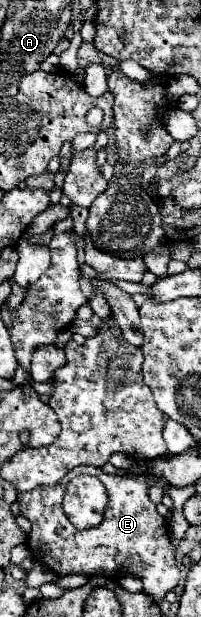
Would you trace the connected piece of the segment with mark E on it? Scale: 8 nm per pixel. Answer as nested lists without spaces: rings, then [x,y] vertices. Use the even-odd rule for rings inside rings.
[[[76,467],[68,471],[62,481],[54,487],[44,485],[28,493],[18,493],[22,505],[22,515],[30,519],[32,531],[28,547],[36,563],[46,565],[58,575],[90,575],[92,571],[106,569],[112,573],[130,573],[144,583],[144,593],[162,601],[168,591],[172,591],[180,581],[180,569],[176,565],[176,547],[170,541],[166,521],[158,515],[156,505],[148,497],[150,483],[140,477],[120,477],[106,475],[98,467]],[[94,475],[98,477],[108,491],[108,507],[104,521],[88,531],[76,529],[62,511],[64,487],[72,477]]]

